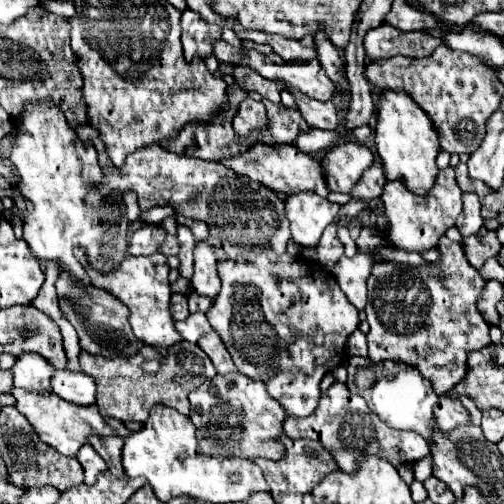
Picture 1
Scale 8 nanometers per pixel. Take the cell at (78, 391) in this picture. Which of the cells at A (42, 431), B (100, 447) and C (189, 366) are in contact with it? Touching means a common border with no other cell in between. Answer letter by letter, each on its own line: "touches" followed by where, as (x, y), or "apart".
A: touches (70, 400)
B: apart
C: touches (94, 381)

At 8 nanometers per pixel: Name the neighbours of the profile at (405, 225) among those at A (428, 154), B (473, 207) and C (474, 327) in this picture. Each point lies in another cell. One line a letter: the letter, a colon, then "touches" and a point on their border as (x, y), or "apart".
A: touches (411, 189)
B: touches (461, 209)
C: touches (438, 239)

